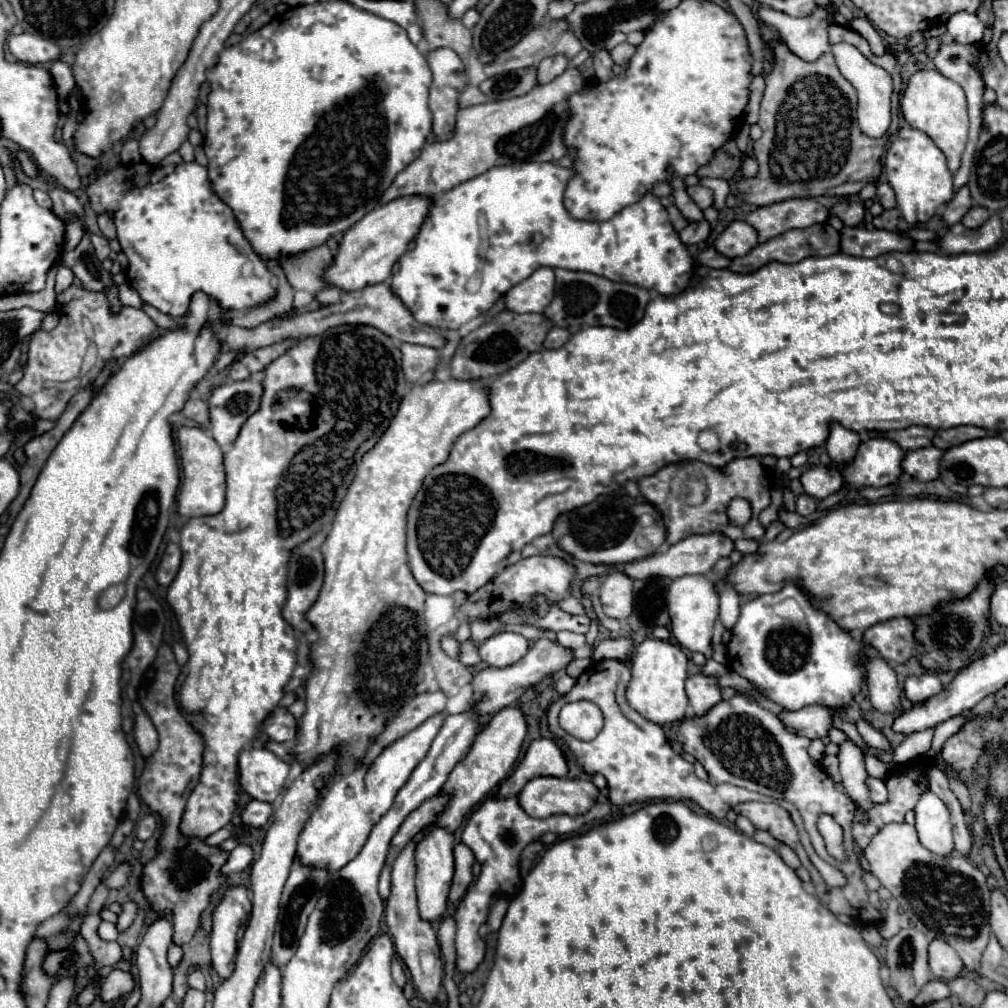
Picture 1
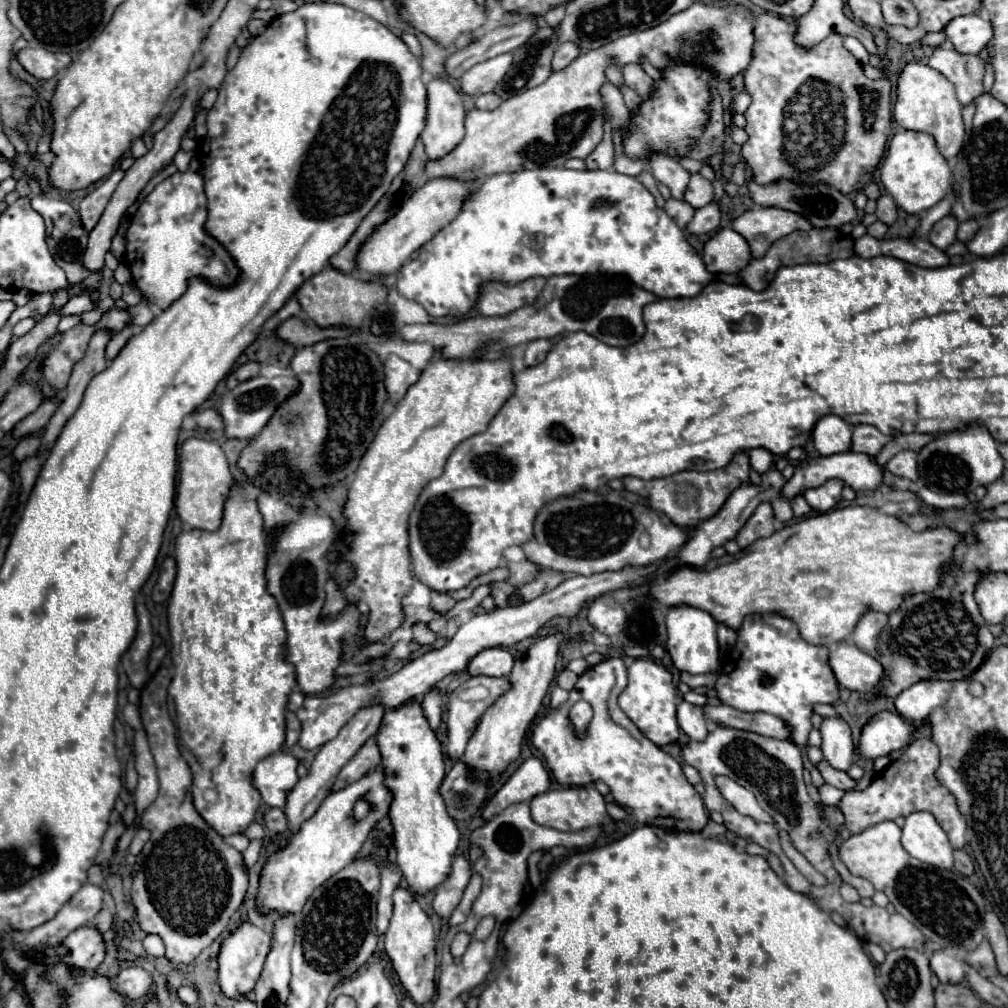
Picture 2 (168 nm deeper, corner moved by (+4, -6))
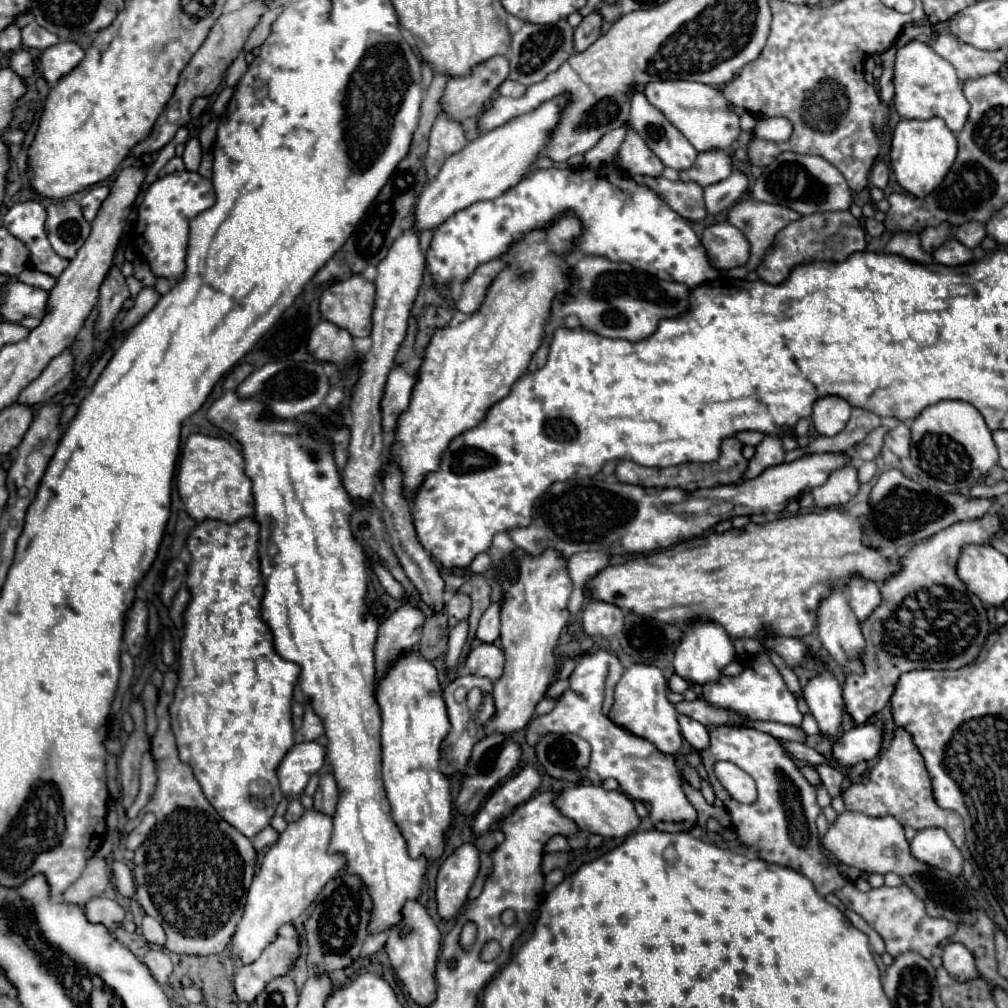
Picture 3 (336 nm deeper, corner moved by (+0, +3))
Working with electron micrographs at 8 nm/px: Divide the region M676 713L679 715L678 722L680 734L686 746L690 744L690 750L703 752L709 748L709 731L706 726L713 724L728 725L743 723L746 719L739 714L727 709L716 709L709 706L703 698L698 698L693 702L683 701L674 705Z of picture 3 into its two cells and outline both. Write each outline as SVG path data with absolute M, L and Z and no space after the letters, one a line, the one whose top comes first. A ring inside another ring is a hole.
M698 698L693 702L679 702L679 704L674 705L674 709L676 709L678 715L683 715L693 721L700 722L705 727L710 724L719 727L720 725L743 723L746 721L739 714L731 712L731 710L716 709L709 706L703 698Z
M679 715L678 722L684 744L690 744L690 750L703 752L709 748L709 731L704 725L683 715Z

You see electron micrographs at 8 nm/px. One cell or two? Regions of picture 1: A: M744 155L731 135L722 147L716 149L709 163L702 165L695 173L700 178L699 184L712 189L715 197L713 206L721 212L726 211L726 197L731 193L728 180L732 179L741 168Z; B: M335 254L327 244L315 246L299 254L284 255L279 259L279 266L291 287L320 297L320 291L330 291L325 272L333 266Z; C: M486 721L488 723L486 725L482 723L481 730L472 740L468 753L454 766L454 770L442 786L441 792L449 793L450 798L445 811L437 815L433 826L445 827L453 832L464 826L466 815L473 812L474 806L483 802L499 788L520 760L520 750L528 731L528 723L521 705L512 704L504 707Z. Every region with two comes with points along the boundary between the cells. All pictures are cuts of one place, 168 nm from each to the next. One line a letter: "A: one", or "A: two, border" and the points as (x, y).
A: two, border (700, 179), (704, 176), (710, 176), (727, 180)
B: one
C: one

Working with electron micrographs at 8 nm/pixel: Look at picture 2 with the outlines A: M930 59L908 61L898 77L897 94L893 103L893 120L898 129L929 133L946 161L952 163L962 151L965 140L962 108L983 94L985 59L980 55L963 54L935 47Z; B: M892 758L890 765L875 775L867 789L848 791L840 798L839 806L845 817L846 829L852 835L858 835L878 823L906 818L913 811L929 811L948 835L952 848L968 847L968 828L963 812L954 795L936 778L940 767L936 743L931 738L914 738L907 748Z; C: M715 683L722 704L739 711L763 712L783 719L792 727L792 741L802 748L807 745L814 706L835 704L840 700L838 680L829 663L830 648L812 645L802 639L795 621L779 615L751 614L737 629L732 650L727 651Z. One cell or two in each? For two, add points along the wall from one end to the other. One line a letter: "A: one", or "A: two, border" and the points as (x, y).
A: two, border (925, 62), (935, 68), (953, 86), (957, 99), (963, 106)
B: one
C: one

